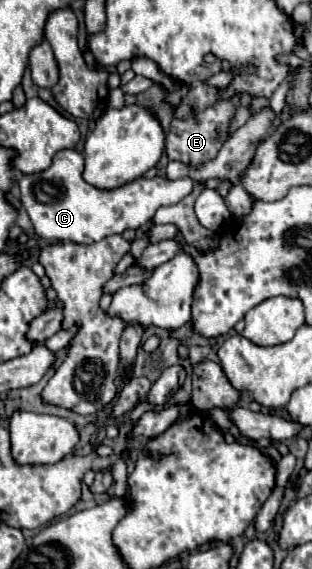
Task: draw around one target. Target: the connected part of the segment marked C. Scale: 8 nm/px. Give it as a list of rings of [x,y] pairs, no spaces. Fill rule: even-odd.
[[[62,149],[54,155],[52,165],[46,171],[20,177],[20,203],[28,211],[38,237],[46,241],[90,245],[126,229],[142,229],[152,223],[152,217],[160,207],[178,203],[192,189],[190,177],[178,181],[166,177],[138,177],[116,189],[98,189],[84,181],[82,171],[84,155],[76,149]]]

